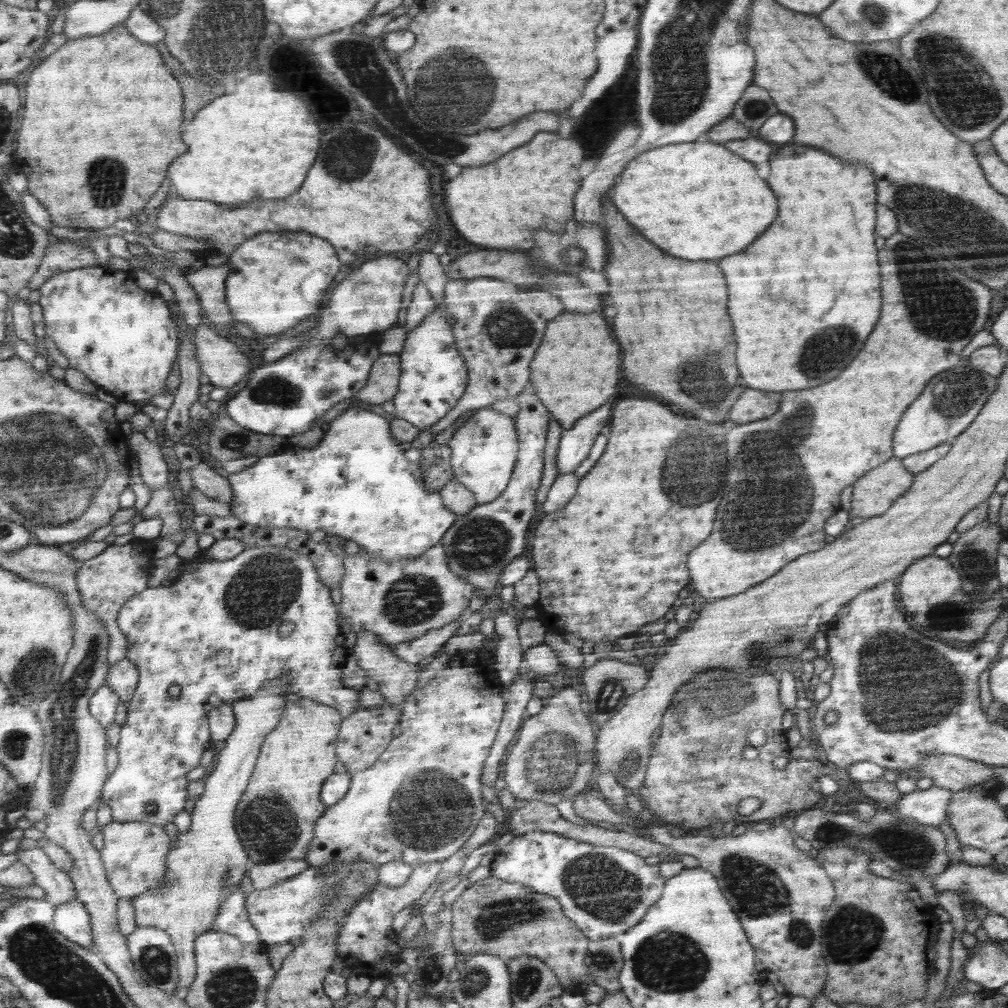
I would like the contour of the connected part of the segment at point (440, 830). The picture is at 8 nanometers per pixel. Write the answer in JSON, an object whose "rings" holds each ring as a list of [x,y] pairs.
{"rings":[[[366,630],[357,633],[353,650],[352,656],[358,660],[359,668],[377,682],[385,704],[402,706],[401,733],[390,742],[386,752],[371,769],[351,775],[347,796],[327,807],[319,818],[314,830],[314,840],[309,846],[310,852],[303,859],[312,867],[327,865],[329,862],[352,864],[360,860],[378,865],[402,861],[414,867],[446,861],[458,853],[462,844],[471,838],[472,830],[478,828],[476,824],[484,814],[480,774],[505,707],[504,700],[500,700],[502,690],[491,690],[496,678],[488,680],[488,676],[494,676],[494,672],[468,666],[468,662],[496,662],[496,653],[487,652],[481,647],[461,652],[459,657],[454,655],[451,658],[452,666],[439,671],[426,686],[416,690],[416,694],[411,694],[418,680],[420,664],[403,662],[391,646],[380,642],[377,636]]]}

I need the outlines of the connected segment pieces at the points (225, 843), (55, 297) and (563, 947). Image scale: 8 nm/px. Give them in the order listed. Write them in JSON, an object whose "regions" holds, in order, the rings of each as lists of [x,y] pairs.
{"regions":[[[[287,676],[274,678],[252,695],[232,704],[236,726],[219,756],[216,770],[207,778],[206,792],[192,812],[192,828],[178,833],[177,843],[167,856],[167,878],[159,889],[147,890],[133,898],[137,926],[158,926],[168,931],[179,951],[181,981],[177,992],[185,997],[199,976],[199,961],[195,947],[204,933],[215,929],[226,898],[250,869],[247,849],[234,828],[234,811],[246,790],[254,766],[258,764],[262,744],[279,724],[289,702],[284,696],[291,693],[292,680]]],[[[84,267],[54,274],[40,290],[49,336],[69,359],[70,367],[86,374],[97,386],[116,395],[119,402],[144,402],[168,390],[166,380],[179,360],[181,340],[173,310],[158,292],[142,290],[136,280],[102,290],[101,267]]],[[[492,875],[472,883],[465,889],[451,905],[451,912],[453,913],[451,937],[459,956],[468,958],[480,953],[488,953],[508,960],[527,954],[543,960],[566,991],[584,995],[586,990],[595,984],[586,962],[590,940],[576,923],[563,913],[558,900],[554,897],[531,890],[525,884],[506,882]]]]}

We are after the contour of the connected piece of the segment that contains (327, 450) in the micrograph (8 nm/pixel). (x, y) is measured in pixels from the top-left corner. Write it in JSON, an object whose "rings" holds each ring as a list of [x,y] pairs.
{"rings":[[[346,405],[340,409],[329,421],[328,430],[326,430],[318,442],[317,446],[312,448],[298,445],[292,452],[280,452],[274,455],[259,458],[250,468],[239,473],[228,475],[232,483],[233,501],[231,502],[231,512],[236,518],[243,520],[246,524],[262,528],[293,528],[302,532],[312,533],[316,530],[324,530],[330,536],[342,536],[347,540],[353,540],[360,545],[361,550],[365,550],[375,556],[381,556],[385,560],[395,560],[395,558],[418,558],[427,553],[434,545],[441,542],[441,538],[446,536],[446,532],[457,520],[454,511],[448,511],[443,505],[442,495],[429,491],[423,479],[423,470],[419,467],[417,461],[408,461],[404,456],[404,448],[393,437],[390,430],[390,424],[374,412],[368,412],[364,408],[354,405]]]}

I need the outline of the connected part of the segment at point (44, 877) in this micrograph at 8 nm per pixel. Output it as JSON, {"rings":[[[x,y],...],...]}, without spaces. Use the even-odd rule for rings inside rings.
{"rings":[[[43,844],[33,849],[19,849],[18,861],[27,864],[37,876],[37,884],[45,892],[45,899],[58,908],[66,902],[78,900],[78,891],[68,871],[58,868],[48,856]]]}

